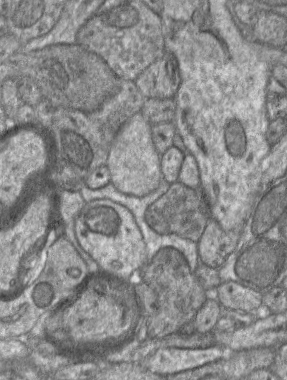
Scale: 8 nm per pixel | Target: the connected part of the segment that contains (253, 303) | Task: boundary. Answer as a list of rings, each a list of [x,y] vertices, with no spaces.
[[[233,281],[221,282],[213,295],[224,309],[258,313],[263,309],[263,294]]]

